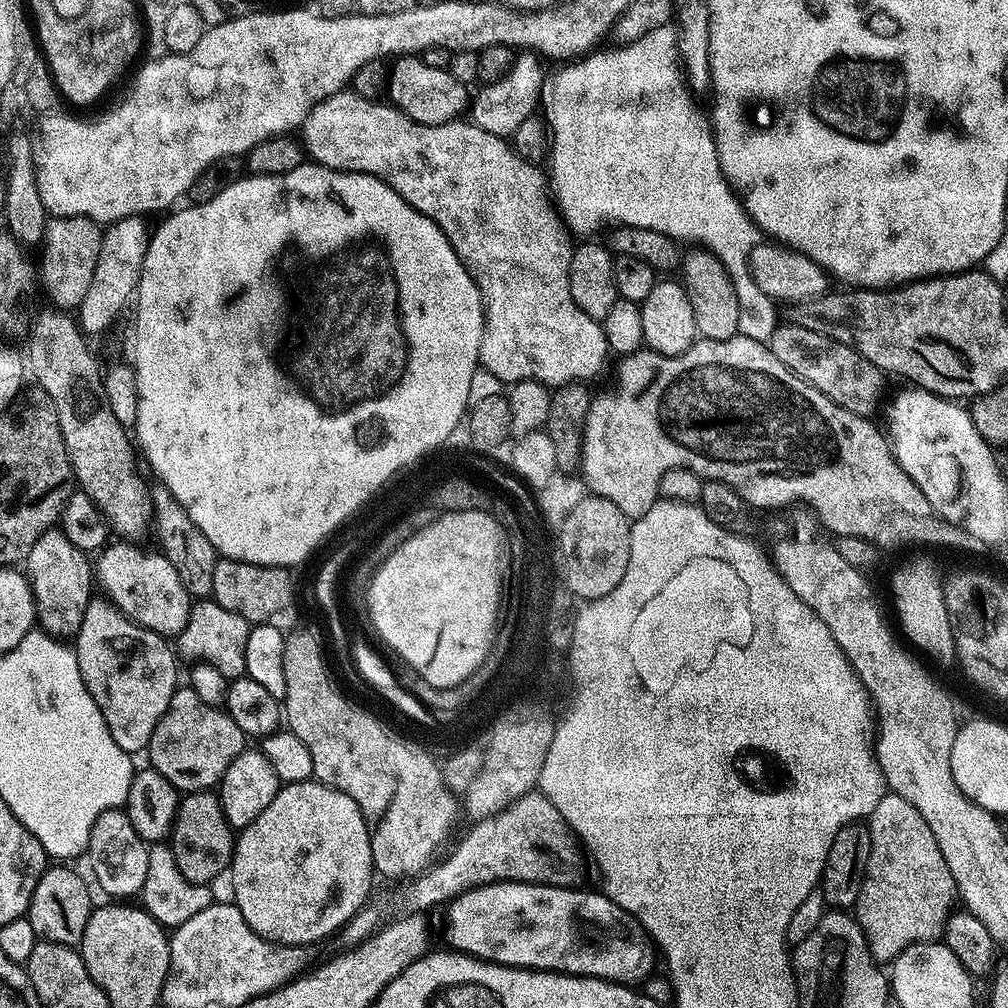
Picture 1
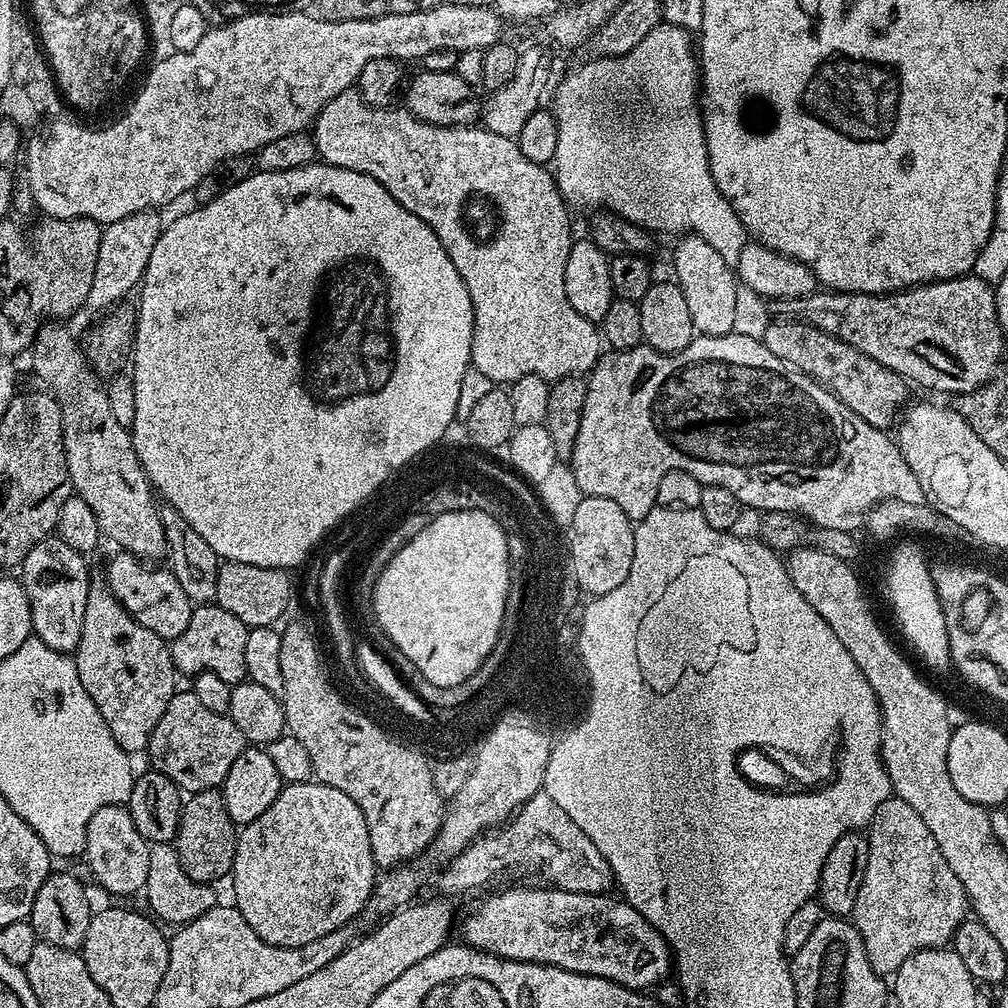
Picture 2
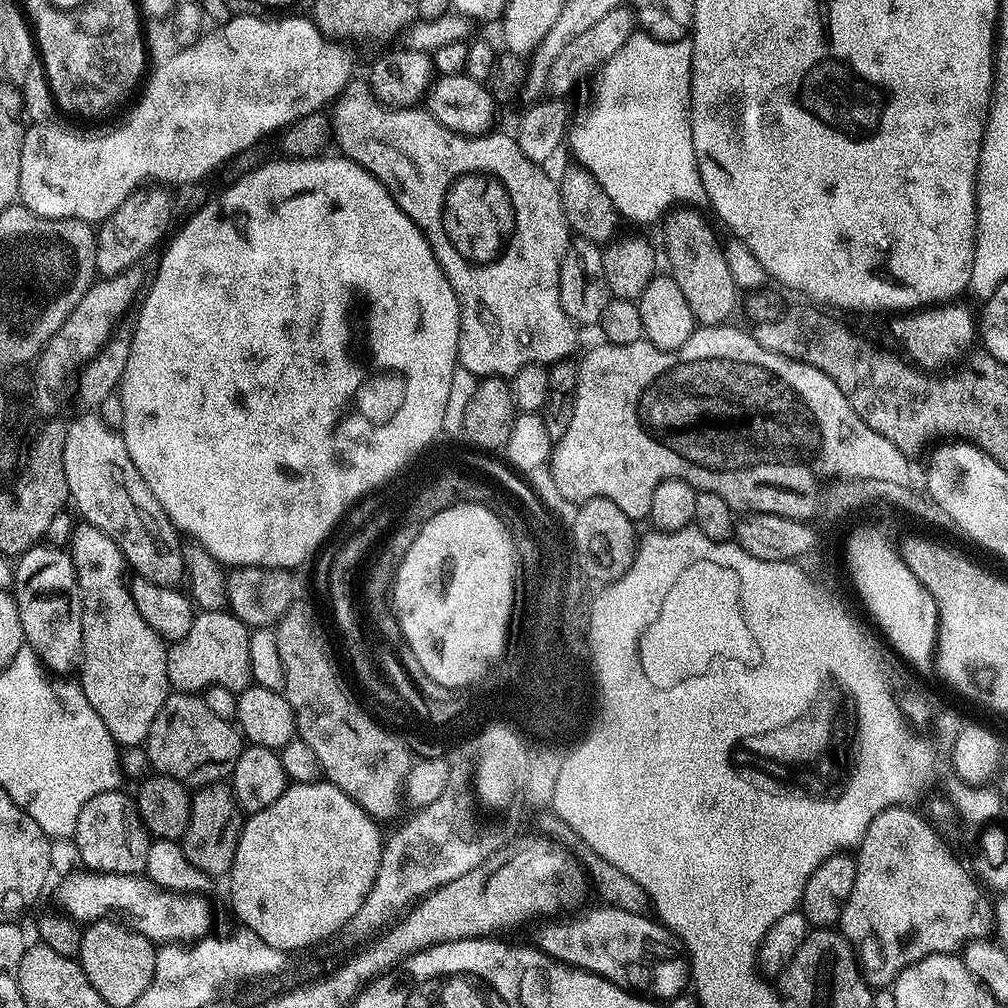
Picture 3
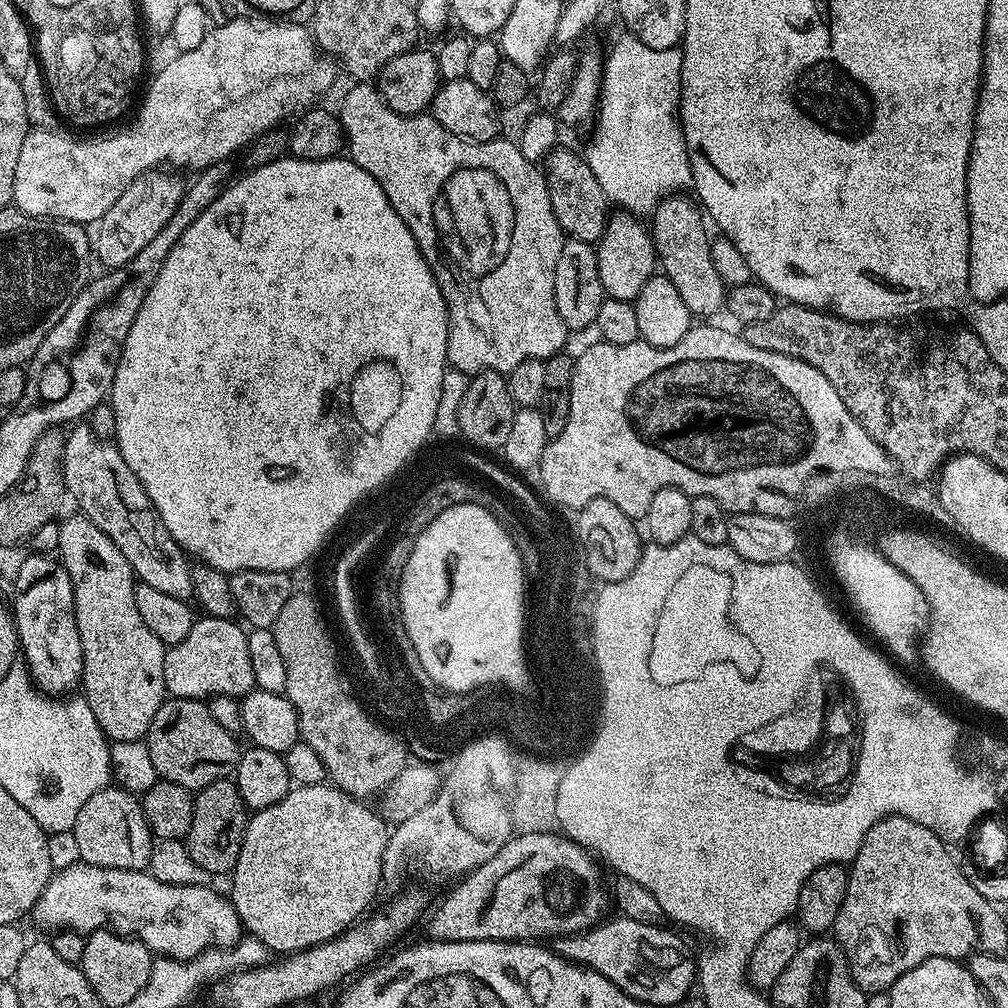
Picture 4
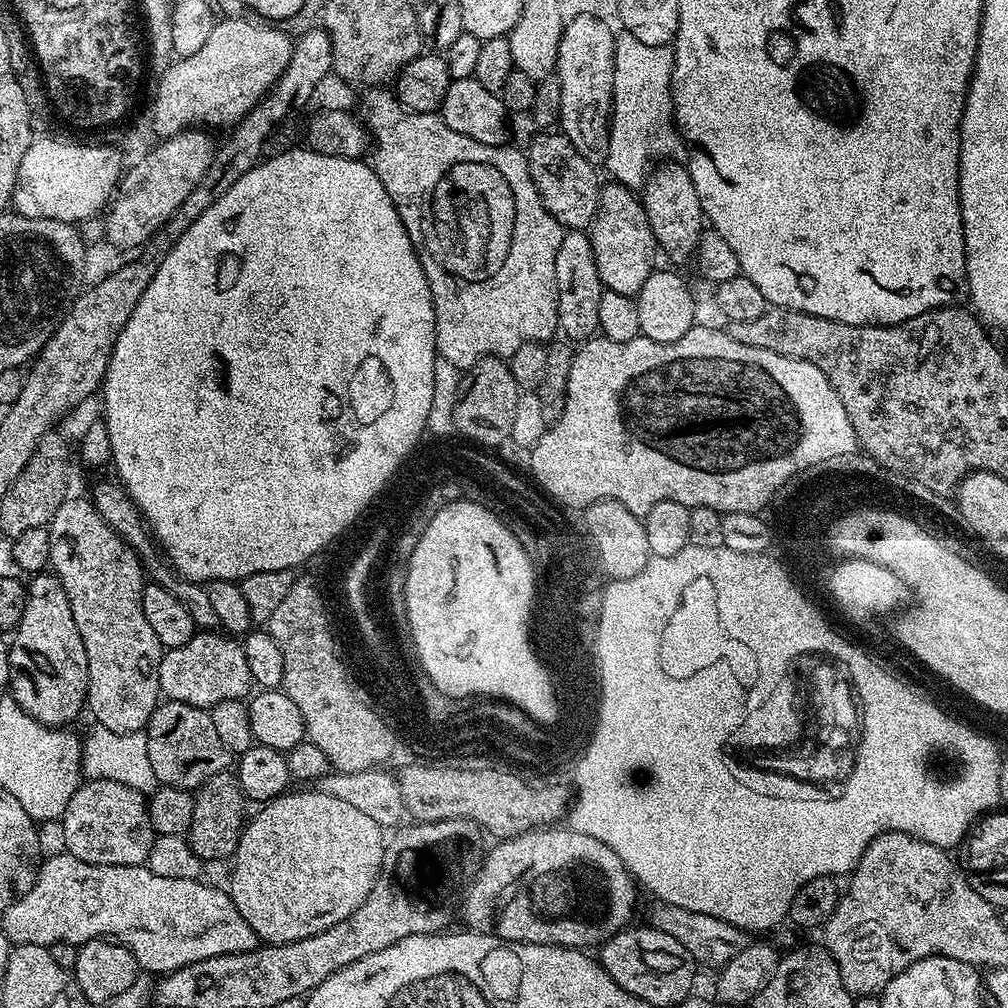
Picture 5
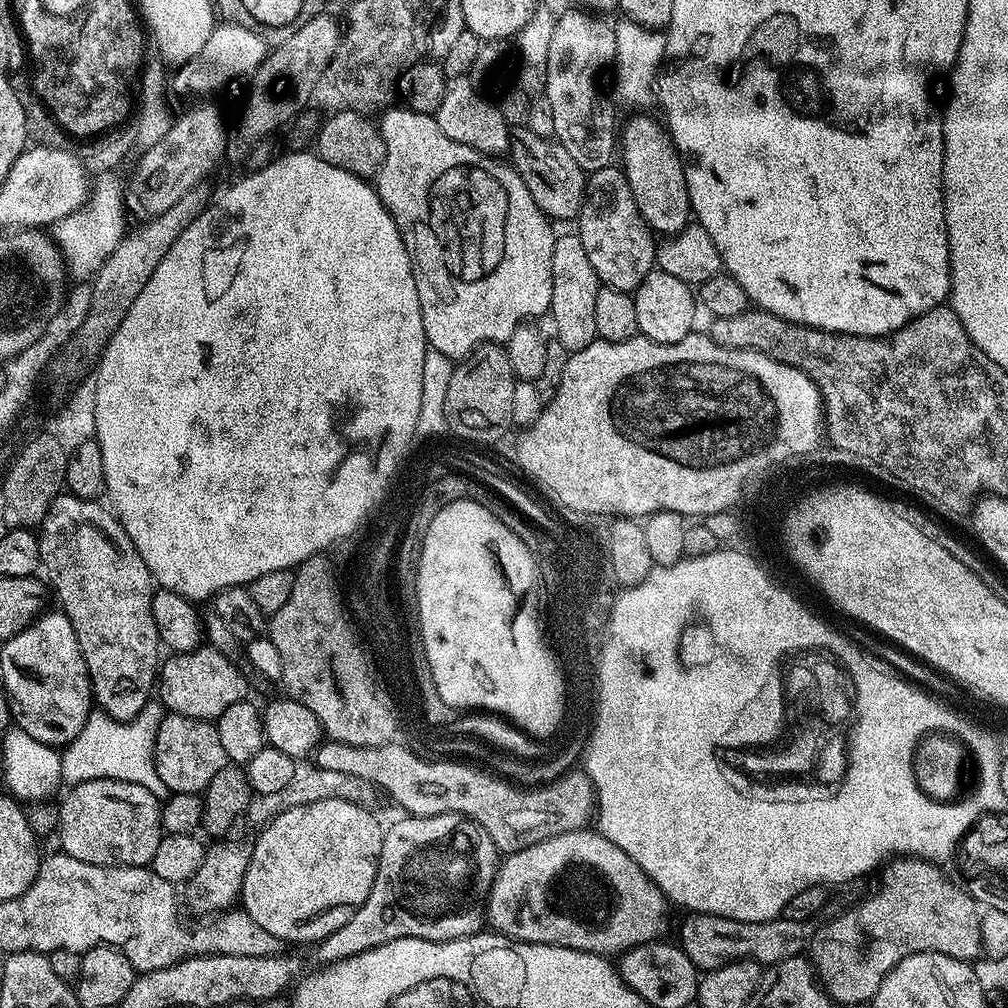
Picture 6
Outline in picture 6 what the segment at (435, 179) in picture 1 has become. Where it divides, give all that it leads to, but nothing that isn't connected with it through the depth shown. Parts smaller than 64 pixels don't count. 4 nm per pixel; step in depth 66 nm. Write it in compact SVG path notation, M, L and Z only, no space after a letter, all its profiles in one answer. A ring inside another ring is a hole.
M392 106L381 116L384 117L378 120L378 127L382 134L382 142L386 146L386 154L382 166L374 177L374 187L386 210L394 218L398 226L398 234L402 234L402 242L410 254L414 282L418 286L418 300L422 306L422 324L426 330L429 349L438 354L446 354L446 358L459 362L470 355L479 344L503 345L525 322L532 322L535 316L540 316L543 312L545 315L550 309L554 242L557 237L557 233L552 232L553 221L545 216L534 202L534 198L530 198L530 190L526 190L526 182L522 182L522 178L511 163L495 156L487 156L484 152L474 150L462 142L454 142L454 138L446 138L446 134L442 134L442 126L438 126L435 115L427 116L412 108Z

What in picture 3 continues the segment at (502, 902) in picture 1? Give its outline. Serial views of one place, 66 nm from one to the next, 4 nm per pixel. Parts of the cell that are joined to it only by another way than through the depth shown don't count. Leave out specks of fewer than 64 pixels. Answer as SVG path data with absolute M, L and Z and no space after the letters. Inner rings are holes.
M597 906L580 912L577 916L568 916L565 920L548 918L536 932L535 947L553 960L568 965L569 968L581 968L583 972L593 972L595 976L606 978L627 992L635 992L645 998L655 998L667 1002L683 993L690 984L690 960L681 943L651 915L628 913L626 910L607 906Z

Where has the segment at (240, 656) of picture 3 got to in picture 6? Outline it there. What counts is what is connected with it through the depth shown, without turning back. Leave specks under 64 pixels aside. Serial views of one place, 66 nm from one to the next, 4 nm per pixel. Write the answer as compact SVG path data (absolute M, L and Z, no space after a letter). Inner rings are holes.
M211 646L169 655L158 669L158 699L168 712L215 722L222 710L249 695L248 680L236 663L233 657Z

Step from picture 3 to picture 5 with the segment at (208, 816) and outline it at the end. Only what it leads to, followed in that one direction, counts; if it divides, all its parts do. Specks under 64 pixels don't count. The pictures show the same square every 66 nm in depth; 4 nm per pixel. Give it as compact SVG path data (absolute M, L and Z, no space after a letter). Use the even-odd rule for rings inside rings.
M235 771L214 774L214 778L200 785L195 798L194 822L192 829L186 834L186 839L192 845L194 854L198 854L205 862L224 860L227 856L228 859L235 857L240 836L246 827L246 815L244 816L246 797Z

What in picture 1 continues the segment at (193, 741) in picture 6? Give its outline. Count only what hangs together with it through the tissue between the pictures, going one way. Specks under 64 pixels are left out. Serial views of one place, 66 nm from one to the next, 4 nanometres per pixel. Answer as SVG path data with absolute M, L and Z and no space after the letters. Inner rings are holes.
M180 686L170 698L166 714L158 718L154 734L150 734L146 749L147 763L181 793L206 792L219 785L226 774L226 766L230 766L230 762L245 751L244 743L244 732L223 707L202 702L192 688Z

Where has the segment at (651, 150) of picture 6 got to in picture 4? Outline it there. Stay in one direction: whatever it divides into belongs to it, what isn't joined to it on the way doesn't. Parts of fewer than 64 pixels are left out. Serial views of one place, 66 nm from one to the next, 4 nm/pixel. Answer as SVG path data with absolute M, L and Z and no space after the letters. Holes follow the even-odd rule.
M684 194L665 196L650 213L650 231L663 275L678 286L678 294L682 294L682 302L686 302L693 317L700 318L712 316L719 308L721 311L725 307L726 285L712 261L710 235L704 229L705 217L701 209L686 197Z

